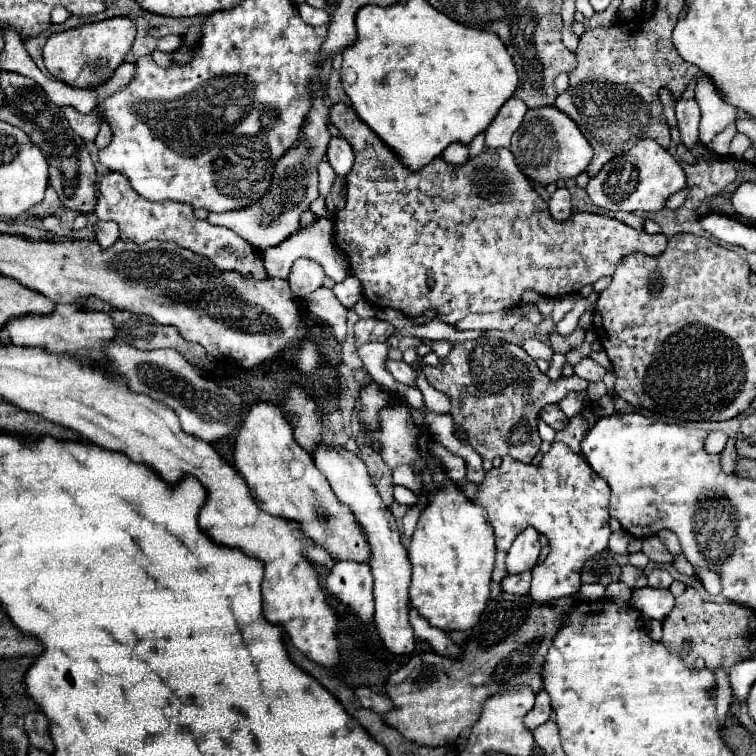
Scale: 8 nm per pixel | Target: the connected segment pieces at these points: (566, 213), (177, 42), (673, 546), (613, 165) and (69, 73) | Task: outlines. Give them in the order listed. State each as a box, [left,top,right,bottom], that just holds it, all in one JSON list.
[[549,189,571,221],[157,35,183,53],[657,529,681,555],[585,139,687,211],[43,17,137,89]]

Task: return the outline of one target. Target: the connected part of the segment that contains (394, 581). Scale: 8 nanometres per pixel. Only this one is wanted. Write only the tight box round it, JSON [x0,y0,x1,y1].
[313,445,415,655]

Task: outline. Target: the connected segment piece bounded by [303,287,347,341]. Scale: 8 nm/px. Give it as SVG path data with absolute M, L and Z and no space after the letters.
M321 287L321 289L313 291L313 293L309 293L307 297L303 297L303 303L305 303L305 307L307 307L309 313L317 315L319 319L327 321L333 327L335 337L339 341L345 337L347 329L347 308L343 307L337 301L337 297L335 297L335 293L331 289Z

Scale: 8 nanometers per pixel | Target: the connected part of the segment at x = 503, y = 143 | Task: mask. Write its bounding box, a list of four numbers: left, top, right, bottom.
[485,97,527,149]

